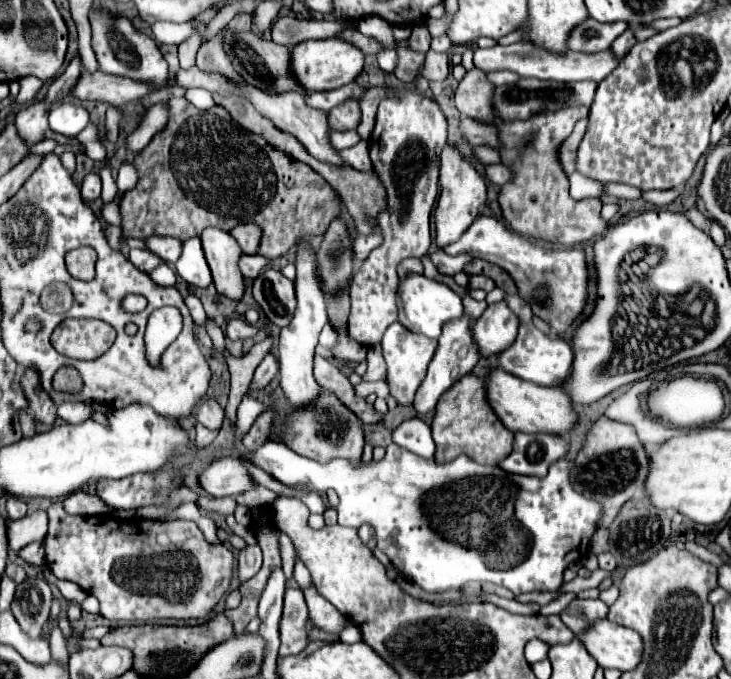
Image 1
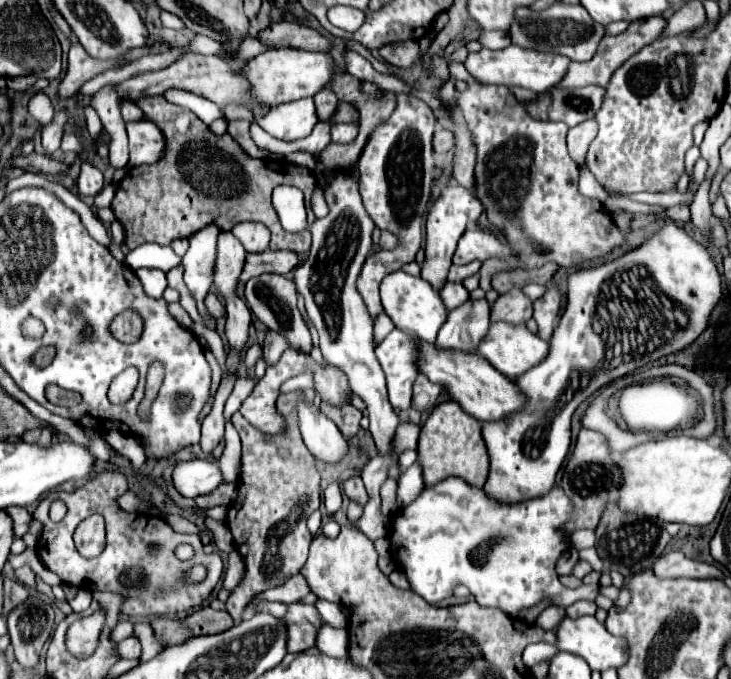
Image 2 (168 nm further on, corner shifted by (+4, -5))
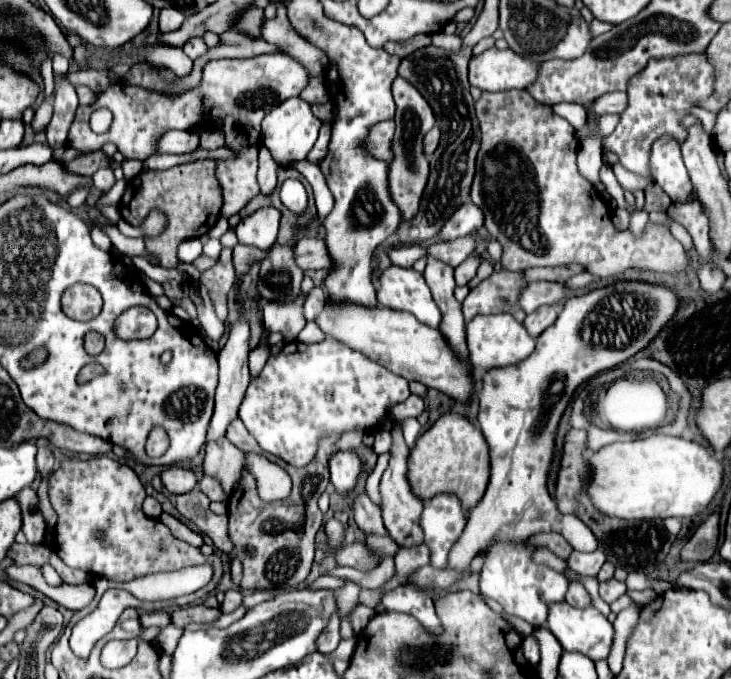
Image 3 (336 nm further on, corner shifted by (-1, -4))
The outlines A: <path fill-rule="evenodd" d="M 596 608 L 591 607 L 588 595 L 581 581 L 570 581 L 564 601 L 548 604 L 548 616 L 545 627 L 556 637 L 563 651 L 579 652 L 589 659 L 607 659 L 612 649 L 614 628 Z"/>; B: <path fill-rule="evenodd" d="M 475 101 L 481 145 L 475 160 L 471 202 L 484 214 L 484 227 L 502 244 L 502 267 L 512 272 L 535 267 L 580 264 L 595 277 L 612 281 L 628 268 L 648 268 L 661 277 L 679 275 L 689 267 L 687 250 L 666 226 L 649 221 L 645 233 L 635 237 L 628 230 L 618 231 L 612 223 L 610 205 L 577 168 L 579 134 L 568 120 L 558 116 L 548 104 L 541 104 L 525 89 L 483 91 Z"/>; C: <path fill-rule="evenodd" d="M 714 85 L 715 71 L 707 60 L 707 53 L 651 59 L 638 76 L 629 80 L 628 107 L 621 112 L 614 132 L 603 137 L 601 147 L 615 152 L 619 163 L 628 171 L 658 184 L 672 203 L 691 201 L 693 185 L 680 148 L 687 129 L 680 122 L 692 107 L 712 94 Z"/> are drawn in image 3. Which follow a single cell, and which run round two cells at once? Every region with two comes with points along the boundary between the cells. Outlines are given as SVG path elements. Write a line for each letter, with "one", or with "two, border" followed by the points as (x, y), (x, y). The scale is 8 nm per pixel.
A: two, border (564, 601), (574, 607), (590, 607)
B: one
C: two, border (679, 143), (672, 134), (663, 134), (651, 144), (648, 159), (651, 178)

